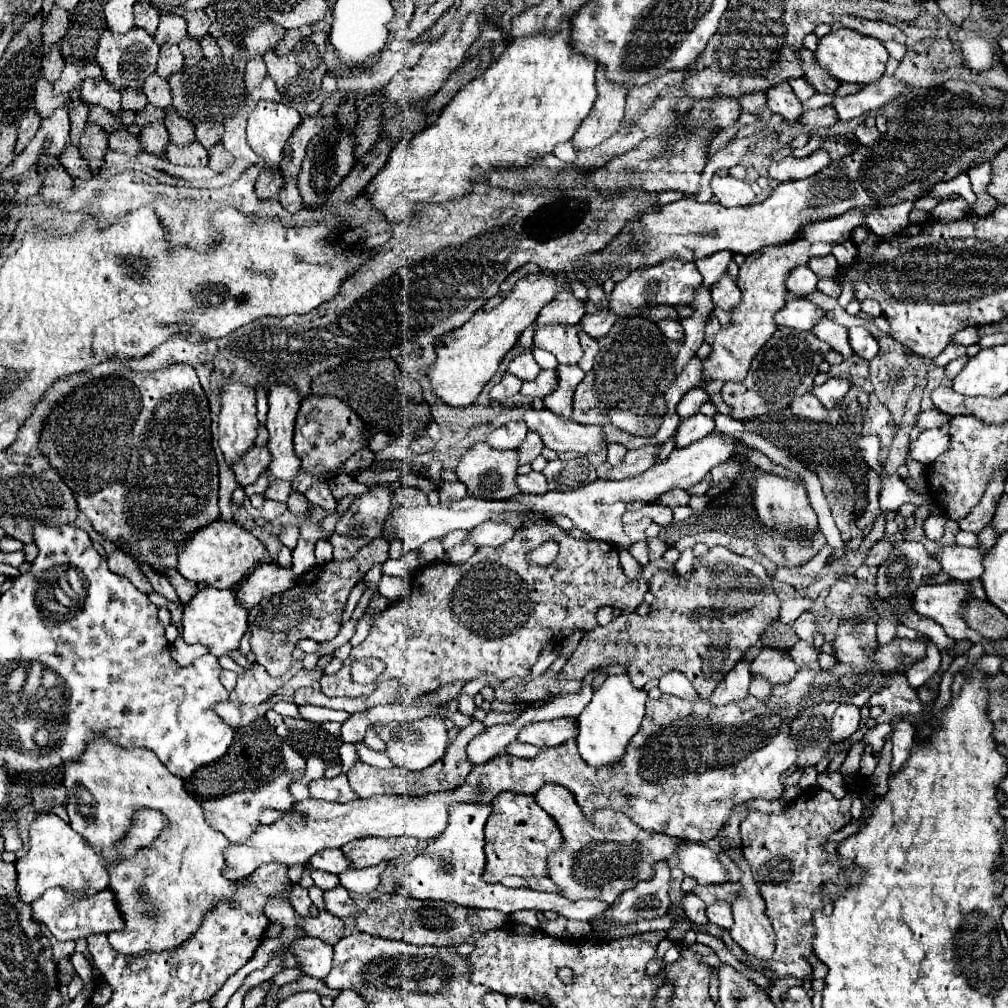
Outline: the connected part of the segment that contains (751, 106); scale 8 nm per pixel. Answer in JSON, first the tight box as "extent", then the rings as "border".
{"extent":[738,92,766,114],"border":[[[758,92],[758,94],[746,94],[746,96],[738,98],[738,102],[740,102],[740,106],[742,106],[744,110],[748,110],[748,112],[752,114],[752,112],[758,110],[760,106],[766,106],[766,96],[762,96],[762,92]]]}

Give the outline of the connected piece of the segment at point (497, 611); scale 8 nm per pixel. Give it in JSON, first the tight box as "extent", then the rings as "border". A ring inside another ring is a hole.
{"extent":[320,520,648,698],"border":[[[538,520],[538,522],[530,524],[530,526],[520,528],[506,544],[502,544],[502,546],[498,546],[498,548],[478,548],[478,550],[474,552],[474,556],[472,556],[468,562],[460,564],[460,566],[458,566],[458,564],[448,564],[448,562],[432,562],[432,564],[420,568],[418,572],[414,572],[414,576],[410,576],[408,582],[410,582],[410,594],[408,594],[408,598],[404,598],[404,600],[400,600],[400,602],[394,602],[392,608],[388,608],[388,610],[382,612],[382,616],[376,620],[374,628],[370,630],[368,638],[366,638],[360,646],[354,646],[354,648],[352,648],[350,656],[344,660],[344,666],[342,666],[336,674],[322,676],[320,684],[322,684],[322,692],[324,692],[326,696],[346,696],[346,698],[358,698],[358,696],[362,696],[362,698],[368,698],[368,696],[376,690],[378,682],[364,686],[364,684],[356,684],[356,682],[350,678],[350,666],[352,666],[354,660],[360,660],[360,658],[378,658],[378,660],[382,660],[382,662],[386,664],[386,670],[384,670],[384,674],[382,674],[382,680],[396,680],[398,686],[400,686],[400,688],[408,688],[408,692],[410,692],[412,696],[422,696],[422,694],[428,694],[428,692],[438,690],[440,686],[448,686],[448,684],[454,684],[454,682],[466,682],[466,684],[468,684],[468,682],[480,678],[482,674],[494,674],[500,682],[506,680],[506,678],[510,678],[510,676],[526,676],[526,674],[530,674],[530,668],[536,664],[536,660],[538,660],[538,656],[540,656],[540,652],[542,652],[542,648],[544,648],[546,644],[560,644],[560,642],[562,642],[566,636],[570,636],[574,630],[588,632],[588,630],[596,628],[596,626],[598,626],[598,622],[596,622],[596,612],[598,612],[598,608],[602,608],[602,606],[612,606],[612,608],[618,608],[618,610],[622,610],[622,612],[636,612],[636,608],[638,608],[638,606],[642,604],[642,600],[644,600],[644,594],[648,592],[648,586],[646,586],[642,580],[632,582],[632,580],[628,580],[628,578],[624,576],[624,572],[622,572],[622,568],[620,568],[620,562],[618,562],[618,550],[616,550],[612,544],[606,544],[606,542],[600,542],[600,540],[580,540],[580,538],[574,538],[574,536],[570,536],[568,532],[564,532],[560,526],[556,526],[554,522],[550,522],[550,520]],[[546,540],[554,540],[554,542],[560,544],[560,552],[558,552],[556,560],[554,560],[550,566],[534,566],[534,564],[530,564],[530,562],[526,560],[526,554],[528,554],[530,550],[538,548],[540,544],[544,544]]]}

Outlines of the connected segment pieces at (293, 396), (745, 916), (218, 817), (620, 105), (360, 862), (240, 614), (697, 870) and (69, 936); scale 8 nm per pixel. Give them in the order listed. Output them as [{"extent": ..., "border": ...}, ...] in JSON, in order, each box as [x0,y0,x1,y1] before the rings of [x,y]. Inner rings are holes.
[{"extent":[266,384,300,484],"border":[[[272,384],[268,394],[268,422],[266,428],[270,432],[268,450],[272,454],[272,462],[268,466],[268,484],[274,480],[292,482],[300,470],[300,460],[294,456],[292,436],[294,436],[294,420],[300,408],[300,396],[294,388],[286,388],[284,384]]]},{"extent":[728,848,776,960],"border":[[[730,848],[728,856],[742,868],[744,876],[740,880],[742,884],[742,896],[738,896],[734,902],[732,902],[732,912],[734,912],[734,926],[730,930],[730,936],[732,940],[750,956],[756,956],[758,960],[770,960],[770,956],[774,954],[774,944],[776,944],[776,936],[774,936],[774,928],[768,920],[768,916],[764,914],[764,902],[762,902],[762,896],[752,880],[752,874],[750,874],[750,866],[746,864],[744,860],[744,854],[742,854],[742,848]]]},{"extent":[202,772,304,844],"border":[[[304,772],[298,777],[293,777],[289,774],[282,774],[278,776],[274,782],[266,784],[264,788],[258,788],[258,790],[248,790],[248,792],[238,792],[238,794],[230,794],[230,796],[222,796],[222,798],[214,798],[214,800],[206,800],[202,802],[202,808],[206,812],[206,820],[216,828],[220,830],[224,836],[228,836],[230,842],[236,842],[236,844],[242,844],[246,840],[250,840],[254,828],[260,826],[260,812],[264,808],[274,808],[274,810],[288,810],[292,804],[294,804],[294,796],[290,794],[288,786],[292,784],[293,780],[299,780],[304,776]]]},{"extent":[572,68,626,152],"border":[[[604,68],[596,70],[596,90],[598,98],[594,102],[594,108],[572,138],[572,146],[578,152],[590,150],[610,138],[620,128],[624,116],[626,90],[620,84],[608,82],[604,78]]]},{"extent":[342,836,418,868],"border":[[[368,836],[364,840],[352,840],[350,844],[346,844],[346,848],[342,848],[342,852],[352,860],[352,868],[366,868],[412,852],[416,846],[418,840],[414,840],[412,836],[400,836],[390,840]]]},{"extent":[182,586,248,656],"border":[[[206,586],[198,590],[198,594],[186,604],[184,608],[184,620],[182,620],[182,636],[186,644],[202,644],[208,648],[214,656],[226,656],[228,652],[234,652],[240,648],[240,638],[248,630],[248,616],[246,610],[238,604],[234,588],[218,590],[212,586]]]},{"extent":[678,842,728,886],"border":[[[690,842],[680,844],[678,858],[680,858],[682,872],[694,878],[702,886],[728,882],[728,872],[718,860],[718,854],[706,848],[704,844],[690,844]]]},{"extent":[32,888,124,942],"border":[[[50,888],[46,894],[42,894],[42,898],[38,898],[32,904],[32,920],[44,924],[52,932],[52,936],[60,942],[88,938],[90,934],[98,934],[98,932],[108,934],[124,928],[124,920],[116,908],[116,900],[110,890],[96,892],[94,896],[88,898],[76,898],[62,888]]]}]

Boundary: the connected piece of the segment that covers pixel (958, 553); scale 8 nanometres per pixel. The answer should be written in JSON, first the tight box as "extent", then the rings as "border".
{"extent":[932,546,984,580],"border":[[[944,546],[936,548],[932,554],[942,566],[942,572],[948,572],[956,580],[974,580],[984,574],[984,556],[980,548],[962,548],[962,546]]]}

